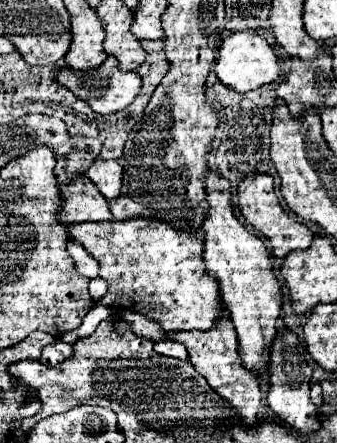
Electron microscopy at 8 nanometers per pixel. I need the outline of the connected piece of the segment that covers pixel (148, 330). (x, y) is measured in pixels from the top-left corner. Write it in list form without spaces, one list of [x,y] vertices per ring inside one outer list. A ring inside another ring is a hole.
[[[123,311],[123,319],[127,323],[131,323],[131,329],[137,333],[137,335],[143,335],[151,341],[159,341],[161,339],[161,329],[159,329],[159,323],[151,321],[151,319],[145,319],[143,315],[139,313],[133,313],[133,311]]]

